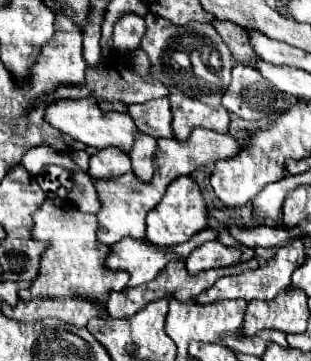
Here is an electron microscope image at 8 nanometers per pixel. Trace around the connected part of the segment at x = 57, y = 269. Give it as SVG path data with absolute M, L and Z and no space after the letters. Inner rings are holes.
M47 198L41 208L33 214L33 230L31 230L31 238L49 244L43 254L41 254L41 268L37 278L31 282L31 286L27 290L21 290L19 296L23 300L31 300L33 296L85 296L85 298L93 298L99 302L105 302L111 290L121 290L127 286L127 272L123 270L111 270L105 268L105 258L111 254L111 246L105 246L97 240L97 216L95 214L83 214L79 212L69 200L51 200Z

